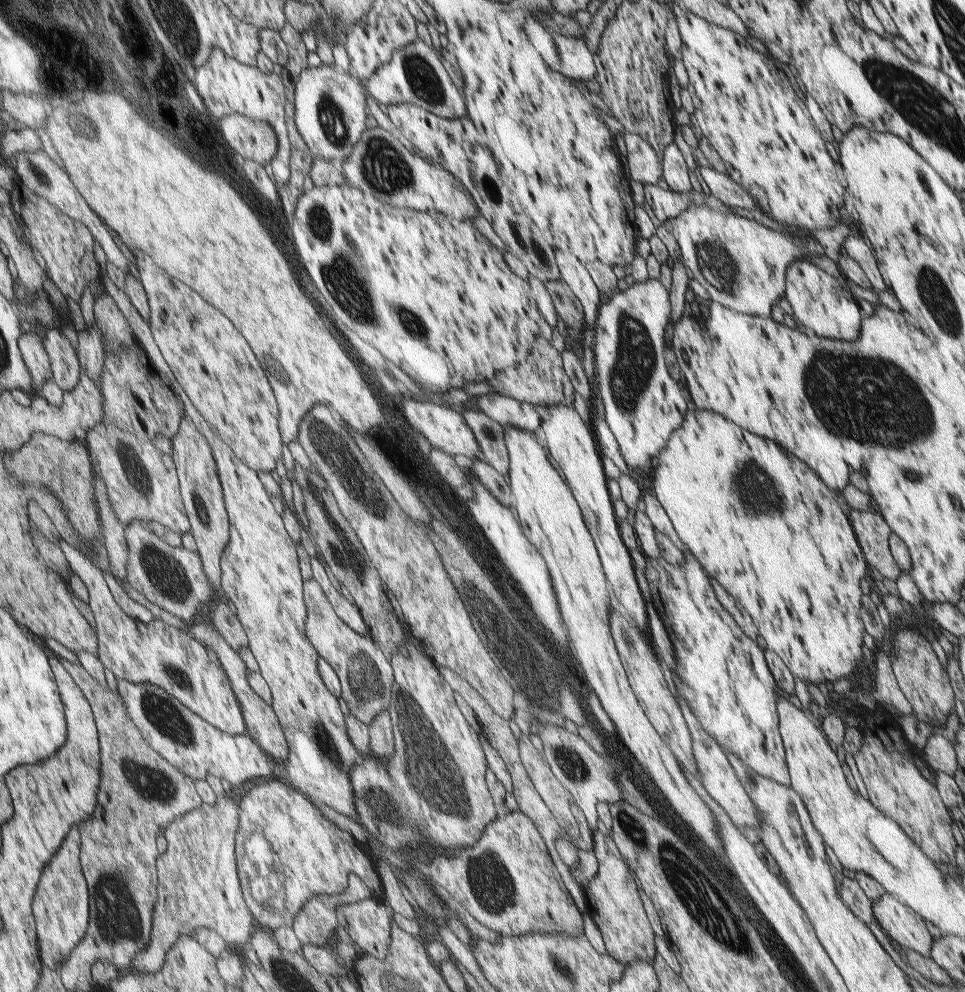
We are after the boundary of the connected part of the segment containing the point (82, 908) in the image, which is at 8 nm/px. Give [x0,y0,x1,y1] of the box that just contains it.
[33,827,92,971]

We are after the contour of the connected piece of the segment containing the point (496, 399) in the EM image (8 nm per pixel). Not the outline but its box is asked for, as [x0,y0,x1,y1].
[471,392,541,432]

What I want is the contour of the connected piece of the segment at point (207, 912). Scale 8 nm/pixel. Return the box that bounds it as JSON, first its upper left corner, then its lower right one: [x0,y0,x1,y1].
[131,794,257,973]

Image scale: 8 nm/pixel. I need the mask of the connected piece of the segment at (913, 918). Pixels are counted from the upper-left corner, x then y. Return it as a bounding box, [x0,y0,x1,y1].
[873,893,933,957]

